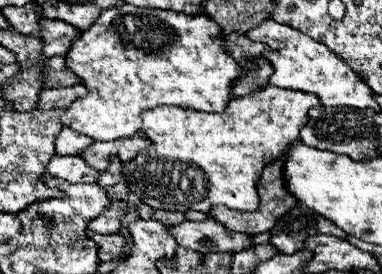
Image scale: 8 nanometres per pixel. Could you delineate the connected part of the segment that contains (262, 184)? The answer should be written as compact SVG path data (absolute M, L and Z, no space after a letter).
M286 158L282 160L274 160L272 164L268 164L258 180L258 194L260 194L260 208L256 212L238 212L238 210L230 210L230 208L222 208L216 206L212 208L208 214L210 218L226 224L226 228L236 230L236 232L248 232L248 234L260 234L260 232L268 232L274 228L274 224L278 222L280 216L284 216L286 212L290 212L290 208L294 208L298 204L298 200L294 200L294 196L290 196L286 192L286 180L284 180L284 164Z

